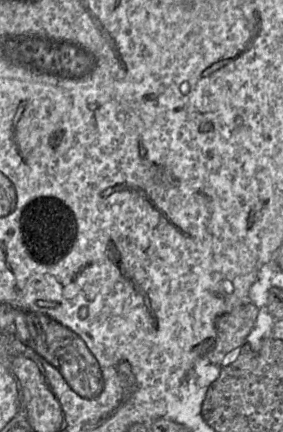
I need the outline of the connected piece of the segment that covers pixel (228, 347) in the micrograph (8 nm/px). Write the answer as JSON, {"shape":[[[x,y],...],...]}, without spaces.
{"shape":[[[247,302],[219,316],[216,320],[216,341],[206,355],[209,361],[220,364],[228,353],[243,347],[258,314],[259,308],[252,302]]]}

